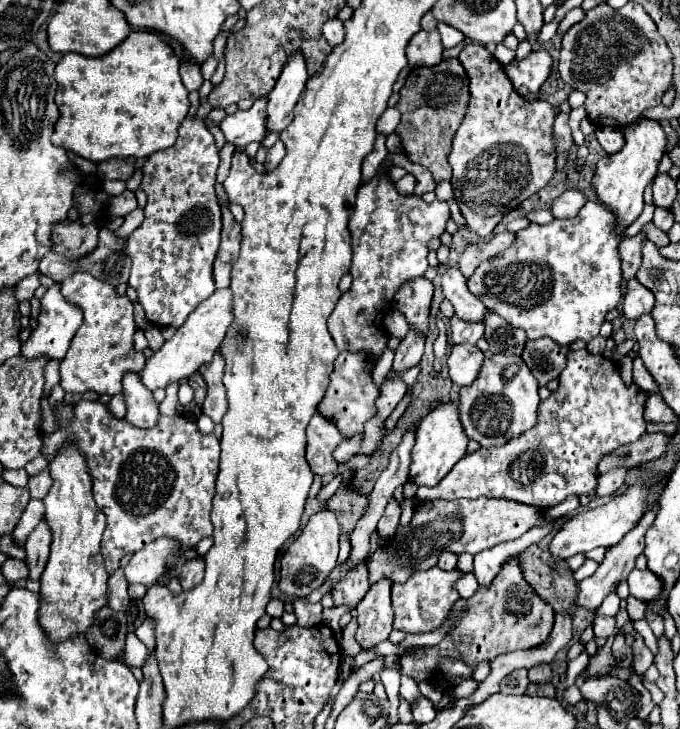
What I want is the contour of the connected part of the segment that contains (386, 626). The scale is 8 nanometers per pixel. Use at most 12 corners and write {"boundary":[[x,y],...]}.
{"boundary":[[378,580],[356,606],[356,642],[388,640],[394,612],[390,580]]}

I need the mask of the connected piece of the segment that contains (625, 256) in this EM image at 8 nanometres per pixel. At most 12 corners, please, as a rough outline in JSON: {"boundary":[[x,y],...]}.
{"boundary":[[644,234],[620,244],[624,284],[634,278],[642,260]]}

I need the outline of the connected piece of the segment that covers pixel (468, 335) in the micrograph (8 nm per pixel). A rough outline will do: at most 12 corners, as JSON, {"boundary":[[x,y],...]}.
{"boundary":[[450,318],[452,342],[476,344],[484,336],[484,324]]}

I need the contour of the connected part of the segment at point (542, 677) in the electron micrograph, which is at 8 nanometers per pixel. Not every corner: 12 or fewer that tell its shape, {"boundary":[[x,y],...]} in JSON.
{"boundary":[[550,666],[530,668],[534,684],[546,684],[552,678]]}

